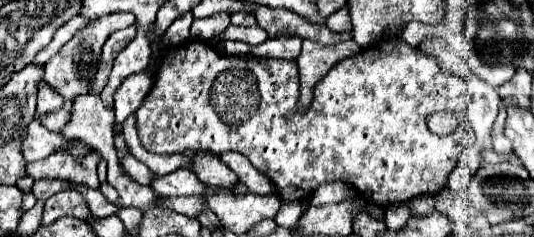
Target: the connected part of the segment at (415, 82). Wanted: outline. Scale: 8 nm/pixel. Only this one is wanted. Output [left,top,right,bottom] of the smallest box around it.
[135,37,472,205]

